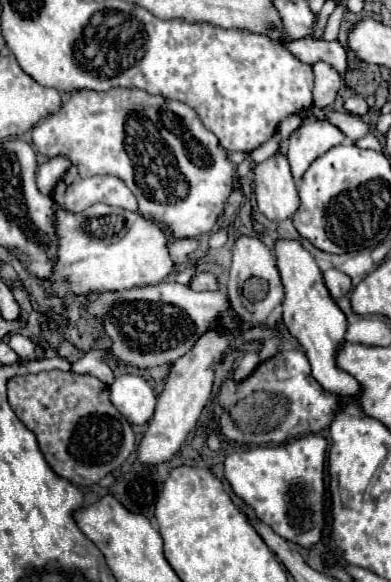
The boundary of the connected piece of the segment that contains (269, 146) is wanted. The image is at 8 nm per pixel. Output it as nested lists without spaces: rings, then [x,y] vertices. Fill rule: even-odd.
[[[274,135],[270,141],[266,141],[264,145],[260,145],[258,149],[254,149],[254,151],[250,153],[252,159],[254,159],[254,163],[262,163],[262,161],[266,161],[268,157],[272,157],[272,155],[278,151],[278,141],[280,141],[280,137]]]

